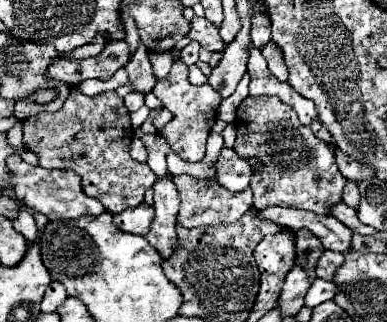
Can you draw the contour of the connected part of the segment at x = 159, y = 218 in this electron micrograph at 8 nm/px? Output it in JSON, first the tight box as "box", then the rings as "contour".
{"box":[145,176,179,258],"contour":[[[165,176],[153,184],[155,190],[155,218],[149,234],[145,236],[149,244],[161,254],[161,258],[169,258],[177,246],[177,212],[179,212],[179,194],[173,184],[173,176]]]}

